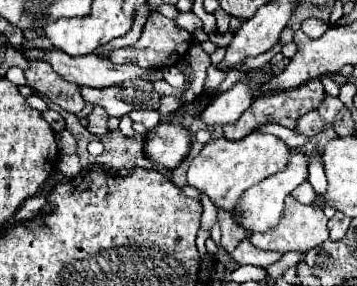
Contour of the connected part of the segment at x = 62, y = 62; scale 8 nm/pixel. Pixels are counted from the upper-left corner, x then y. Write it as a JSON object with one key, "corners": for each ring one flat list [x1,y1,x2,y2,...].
{"corners":[[58,48,50,50,28,50,24,52,28,60,46,60,52,64,52,68,66,78,68,82,76,82,80,86,90,86,90,88,108,88,108,86,118,86,124,80,136,80,144,78,150,70,140,68,138,64,122,64,116,66,108,62,102,56,68,56]]}

